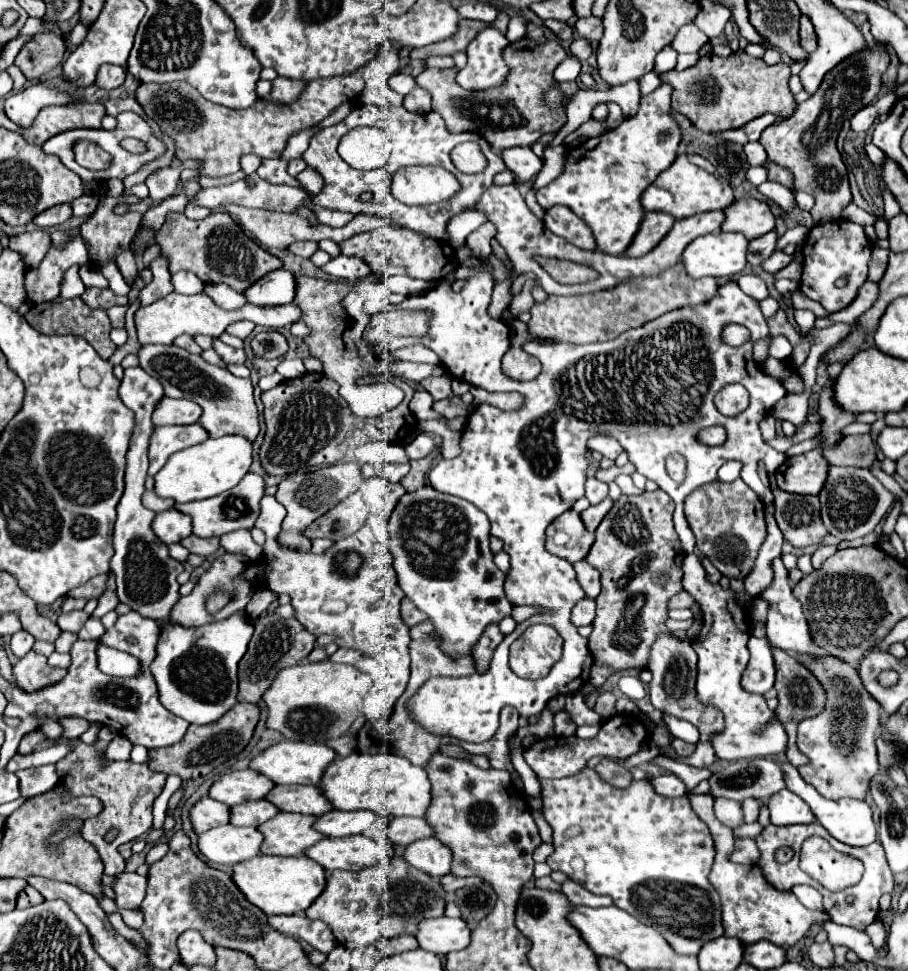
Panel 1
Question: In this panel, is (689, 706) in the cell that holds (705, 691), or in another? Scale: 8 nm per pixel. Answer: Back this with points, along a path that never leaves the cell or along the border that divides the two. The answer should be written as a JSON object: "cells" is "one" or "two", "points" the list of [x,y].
{"cells":"two","points":[[692,641],[692,646],[697,654],[696,698],[702,704],[713,706],[723,714],[723,730],[711,739],[713,751],[717,757]]}

